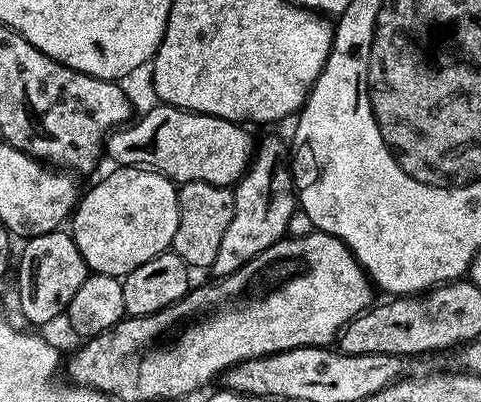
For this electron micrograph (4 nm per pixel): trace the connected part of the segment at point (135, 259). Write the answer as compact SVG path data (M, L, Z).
M118 166L114 168L107 178L102 178L90 191L83 193L79 197L77 207L72 215L72 233L74 235L74 243L76 248L80 248L80 256L86 261L87 267L95 274L107 274L116 279L131 274L136 268L140 268L140 264L145 264L147 260L152 260L152 256L160 256L167 253L173 247L174 237L176 236L176 224L178 223L178 186L171 182L162 174L157 174L155 170L144 170L140 166Z

